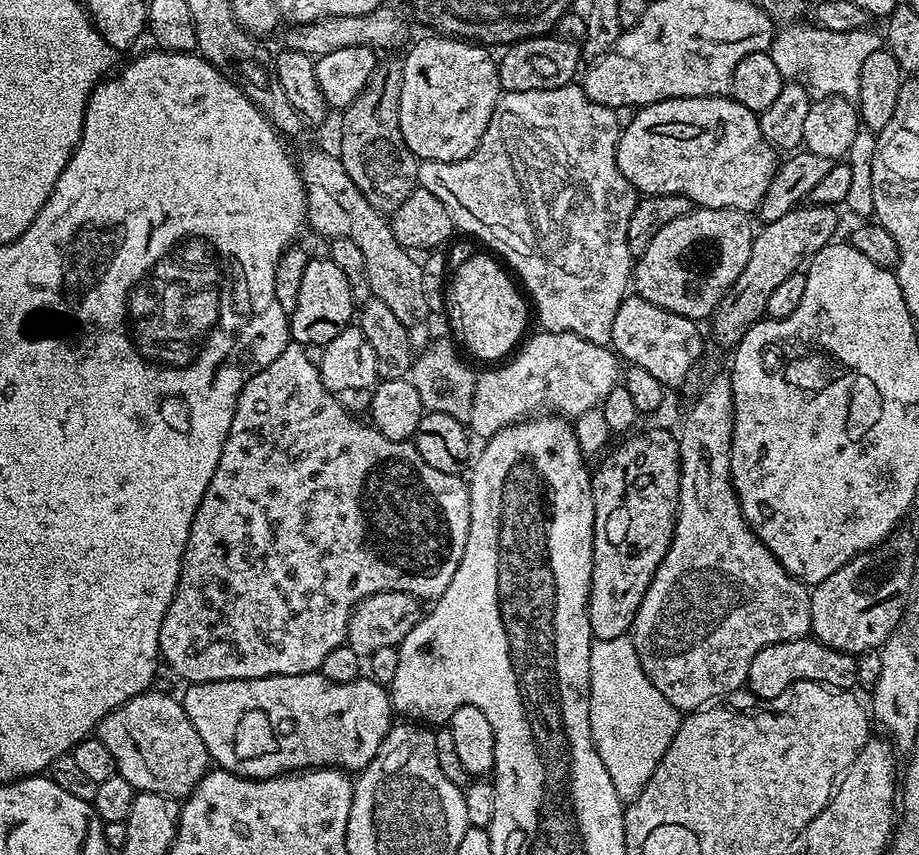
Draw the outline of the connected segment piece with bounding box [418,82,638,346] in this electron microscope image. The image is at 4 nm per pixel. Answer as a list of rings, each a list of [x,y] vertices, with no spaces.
[[[561,82],[556,88],[550,90],[504,92],[486,126],[486,134],[482,134],[474,154],[470,154],[458,162],[422,160],[419,161],[420,169],[418,170],[419,187],[430,190],[430,194],[434,194],[434,198],[438,198],[438,202],[442,202],[442,206],[446,206],[446,210],[452,215],[453,225],[459,231],[461,228],[462,231],[477,236],[488,247],[485,249],[495,253],[515,273],[523,291],[527,293],[534,305],[535,319],[536,316],[540,319],[539,327],[543,331],[578,334],[578,338],[586,338],[586,342],[605,346],[612,343],[614,314],[618,314],[618,306],[622,306],[624,297],[630,292],[634,257],[626,242],[626,229],[630,227],[630,214],[634,214],[634,206],[638,199],[636,187],[624,177],[622,170],[618,170],[616,147],[620,141],[622,120],[616,116],[619,115],[613,109],[590,99],[585,94],[583,87],[576,82]]]

